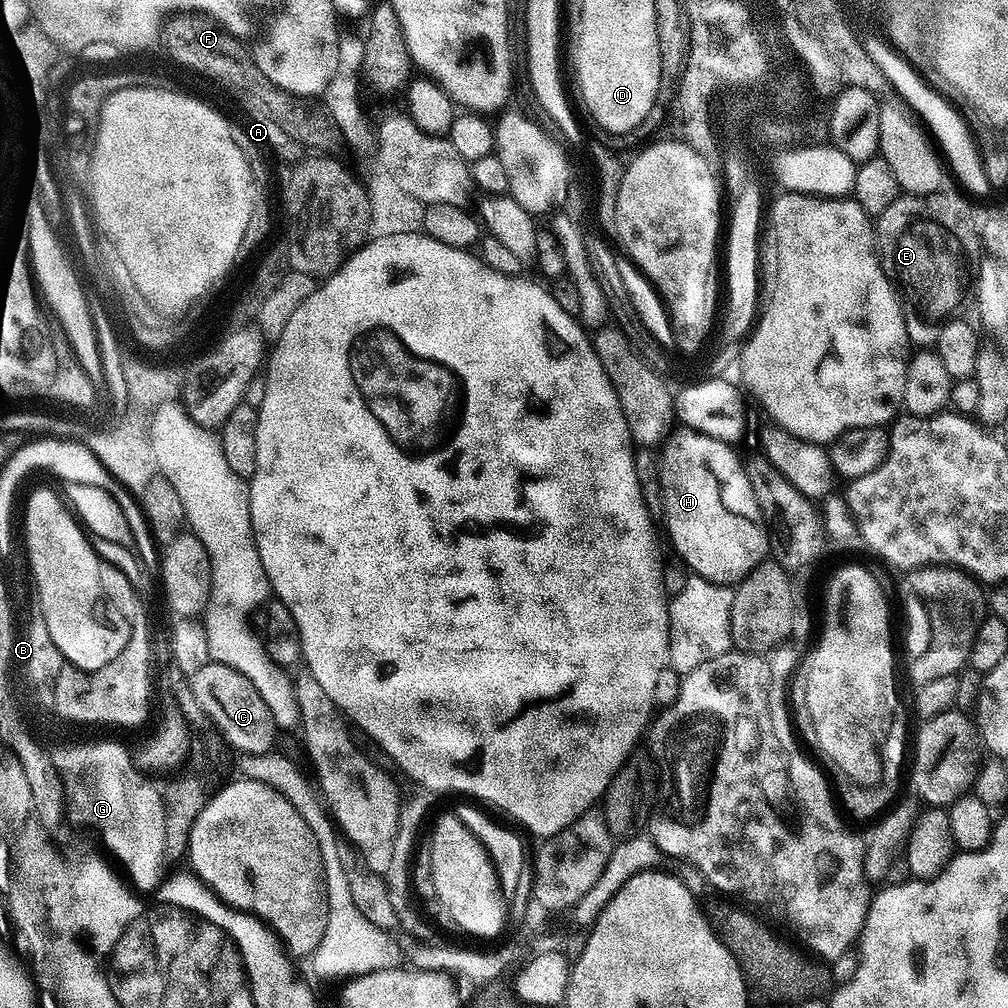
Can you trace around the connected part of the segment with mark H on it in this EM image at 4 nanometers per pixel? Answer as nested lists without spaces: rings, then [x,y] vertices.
[[[683,426],[665,439],[662,451],[658,456],[660,495],[664,498],[662,515],[679,559],[695,575],[710,582],[739,584],[770,552],[769,529],[752,517],[759,517],[761,510],[750,486],[745,461],[736,457],[733,445]]]

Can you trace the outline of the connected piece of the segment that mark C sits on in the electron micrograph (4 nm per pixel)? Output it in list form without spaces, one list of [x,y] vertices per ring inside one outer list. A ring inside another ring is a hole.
[[[210,662],[206,666],[202,666],[202,670],[198,670],[198,674],[190,677],[190,683],[193,692],[193,701],[195,706],[201,708],[210,719],[213,720],[215,729],[223,729],[228,739],[229,749],[240,751],[240,754],[249,756],[260,756],[263,752],[273,751],[278,734],[278,727],[271,716],[269,706],[262,700],[262,696],[254,688],[250,678],[246,678],[245,674],[239,673],[238,670],[231,668],[229,665]]]

